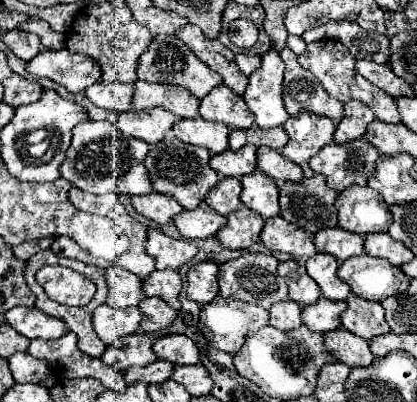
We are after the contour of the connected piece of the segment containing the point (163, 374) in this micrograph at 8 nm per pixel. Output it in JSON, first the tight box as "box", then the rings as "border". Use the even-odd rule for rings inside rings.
{"box":[124,361,174,385],"border":[[[154,361],[146,367],[130,367],[128,371],[124,371],[124,379],[126,383],[134,383],[134,381],[144,381],[148,385],[152,383],[162,383],[166,379],[170,379],[174,365],[168,361]]]}

